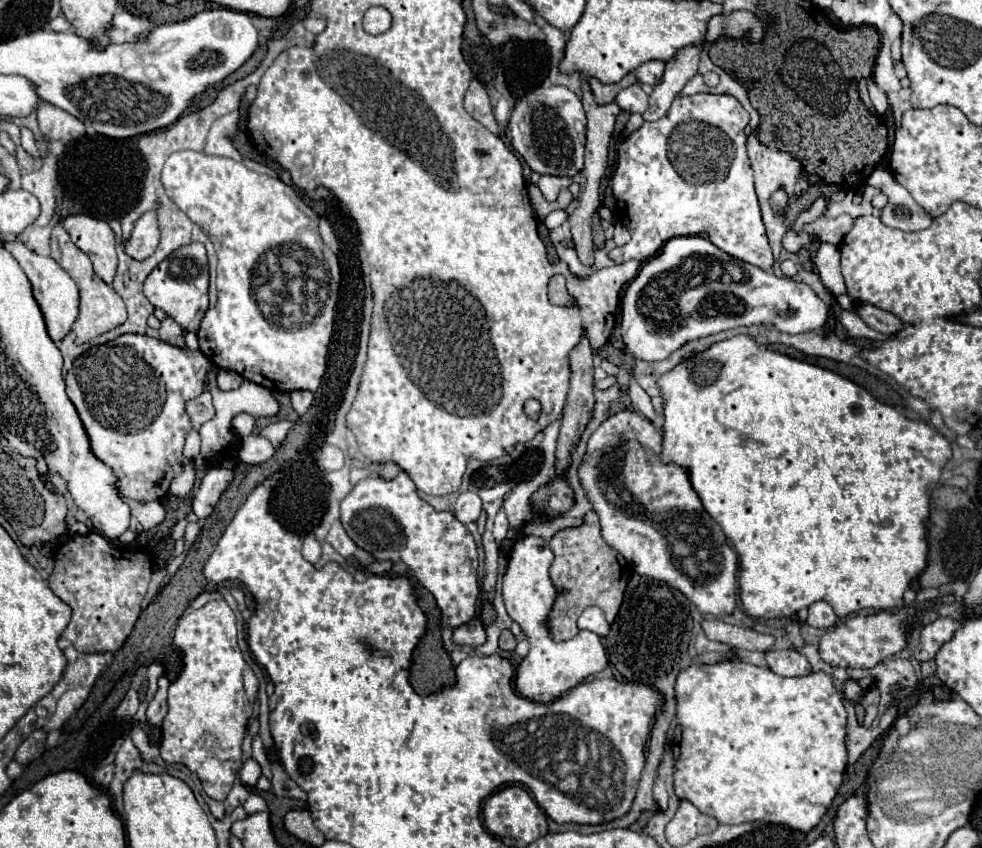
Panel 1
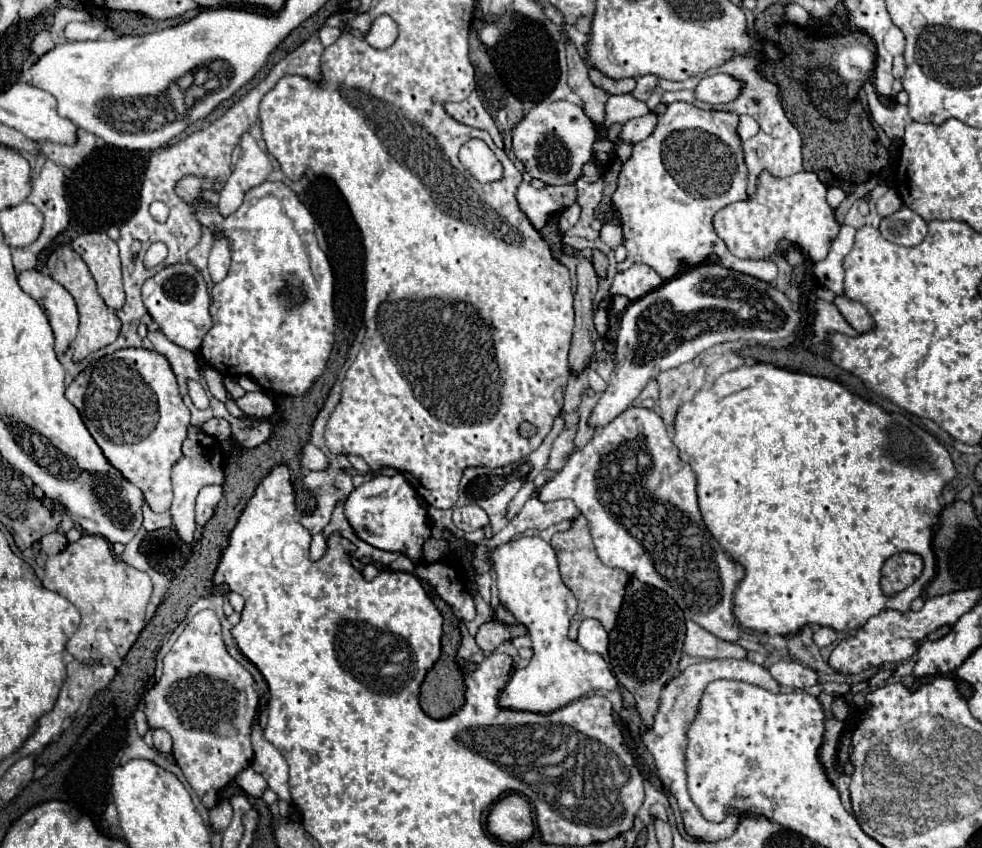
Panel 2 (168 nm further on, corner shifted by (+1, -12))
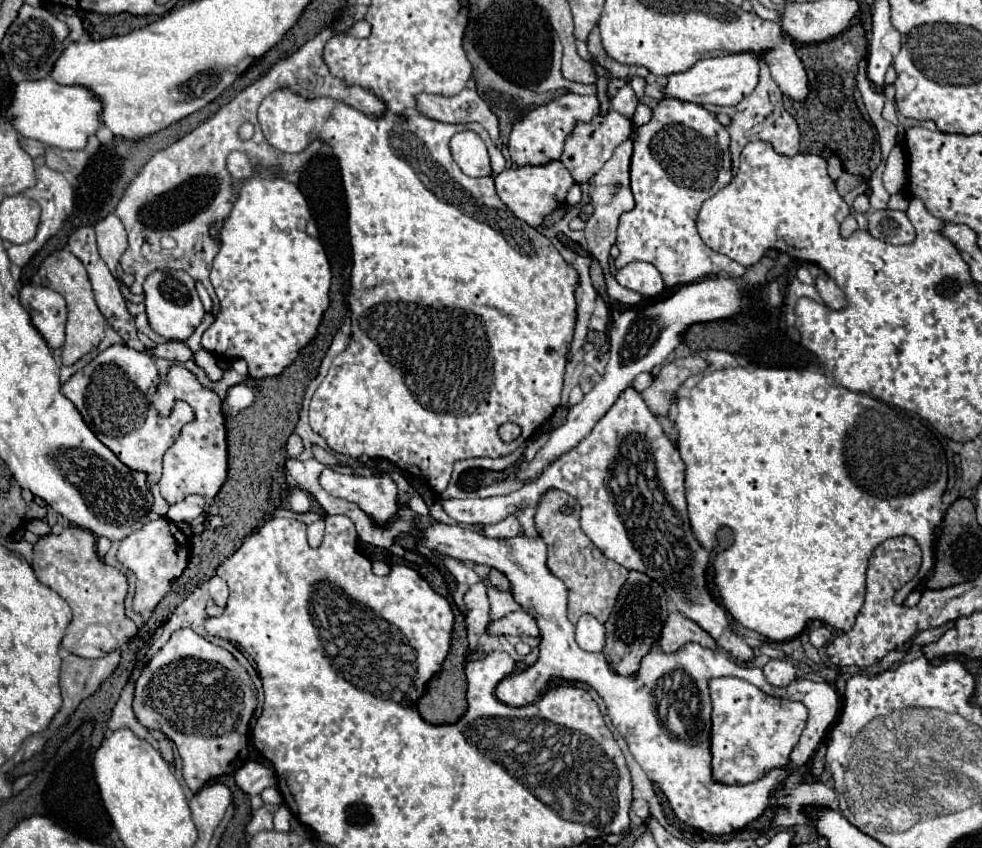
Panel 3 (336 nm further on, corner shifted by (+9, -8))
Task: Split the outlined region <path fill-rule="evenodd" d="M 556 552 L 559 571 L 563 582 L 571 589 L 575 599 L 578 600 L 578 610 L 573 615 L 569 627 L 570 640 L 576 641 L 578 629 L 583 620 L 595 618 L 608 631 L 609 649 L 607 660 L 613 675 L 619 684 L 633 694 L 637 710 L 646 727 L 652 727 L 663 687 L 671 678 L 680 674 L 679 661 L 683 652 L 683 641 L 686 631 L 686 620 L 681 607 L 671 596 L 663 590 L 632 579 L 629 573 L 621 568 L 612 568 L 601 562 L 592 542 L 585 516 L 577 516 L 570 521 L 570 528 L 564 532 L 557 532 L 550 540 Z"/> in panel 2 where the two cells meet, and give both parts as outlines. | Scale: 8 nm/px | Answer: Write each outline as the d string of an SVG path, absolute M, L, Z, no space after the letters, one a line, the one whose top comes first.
M581 514L570 521L568 530L555 533L550 544L556 552L562 580L578 600L578 610L573 615L569 627L570 640L576 641L578 629L583 620L587 618L595 618L605 628L605 631L611 631L621 611L625 588L631 579L629 573L621 568L606 566L601 562L590 536L587 519Z
M630 579L615 626L608 631L607 660L619 684L633 694L646 727L652 727L663 687L680 674L686 620L681 607L663 590Z

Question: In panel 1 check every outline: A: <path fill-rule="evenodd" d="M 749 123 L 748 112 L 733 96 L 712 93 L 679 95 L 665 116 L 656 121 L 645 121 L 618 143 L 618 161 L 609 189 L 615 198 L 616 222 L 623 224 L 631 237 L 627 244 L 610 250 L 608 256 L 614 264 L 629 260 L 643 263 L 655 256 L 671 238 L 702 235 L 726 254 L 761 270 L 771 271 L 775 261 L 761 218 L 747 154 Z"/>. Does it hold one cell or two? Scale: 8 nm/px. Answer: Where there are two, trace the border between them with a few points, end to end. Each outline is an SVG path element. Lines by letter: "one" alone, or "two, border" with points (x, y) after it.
A: one

